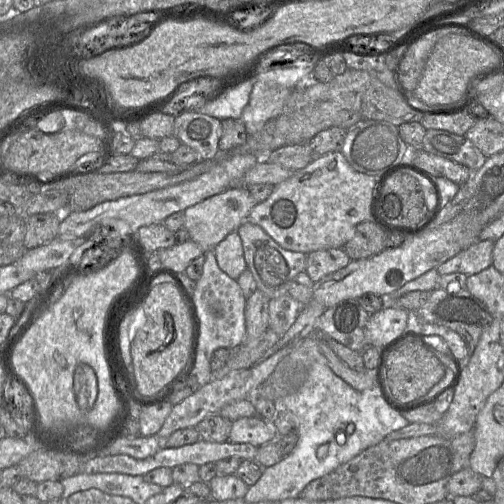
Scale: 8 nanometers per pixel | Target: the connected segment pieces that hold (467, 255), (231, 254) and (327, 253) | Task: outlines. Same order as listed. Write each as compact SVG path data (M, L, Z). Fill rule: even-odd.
M479 240L461 250L436 268L439 276L451 273L463 273L470 276L492 266L494 243L493 240Z
M237 231L231 232L213 249L220 269L237 280L248 269L244 256L242 240Z
M342 248L313 251L307 254L305 272L317 283L325 276L345 268L351 261Z

